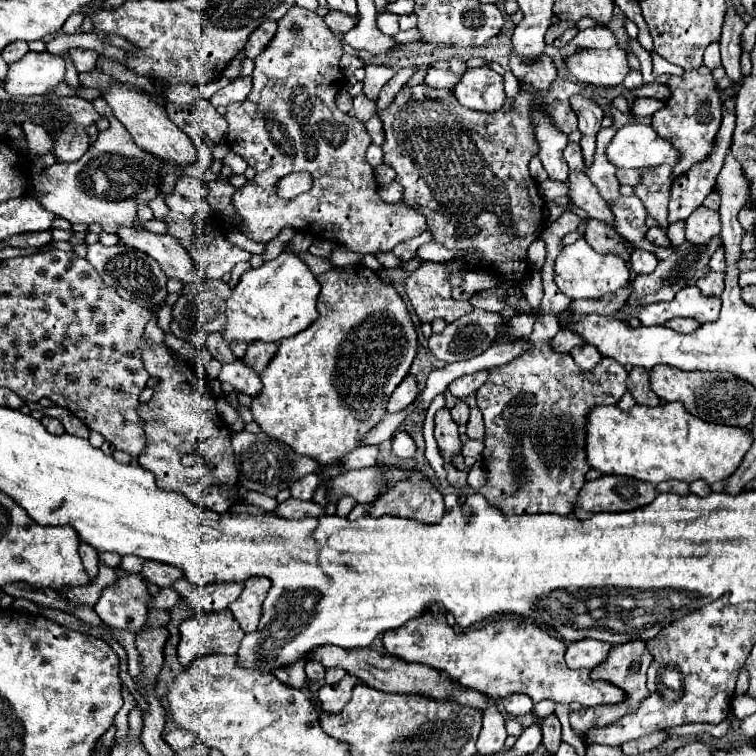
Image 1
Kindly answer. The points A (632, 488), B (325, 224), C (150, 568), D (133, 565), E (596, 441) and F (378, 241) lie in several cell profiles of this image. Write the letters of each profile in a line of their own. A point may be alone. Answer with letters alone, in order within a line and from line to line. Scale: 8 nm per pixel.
A
B F
C
D
E

